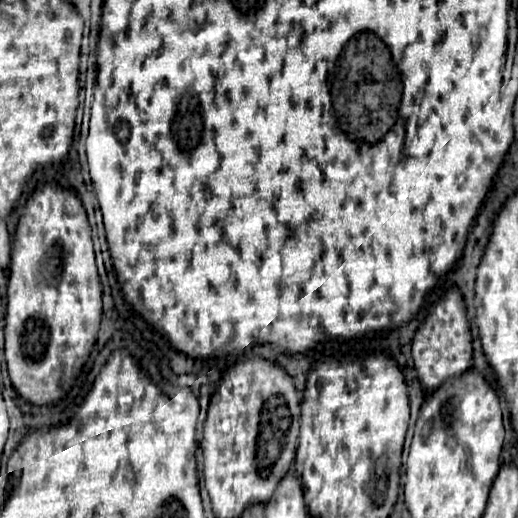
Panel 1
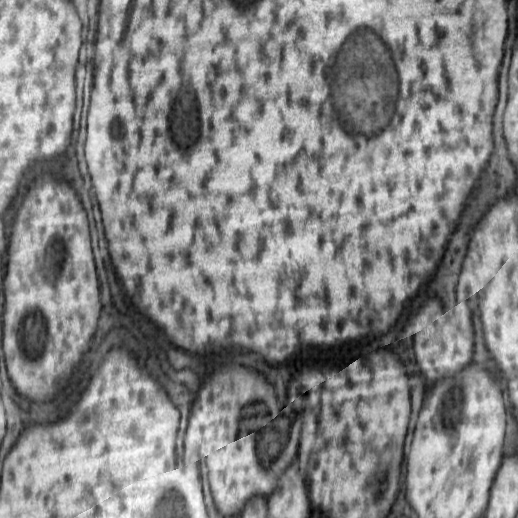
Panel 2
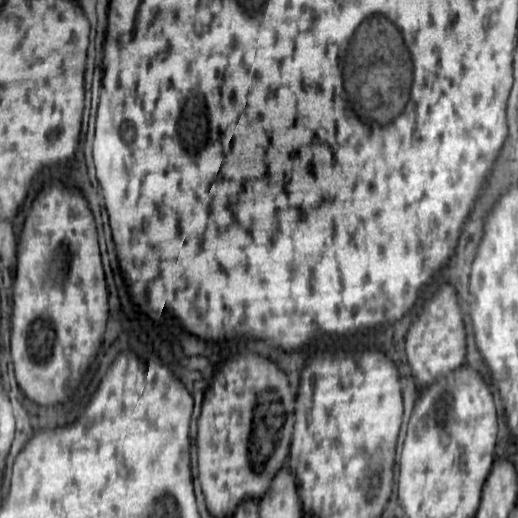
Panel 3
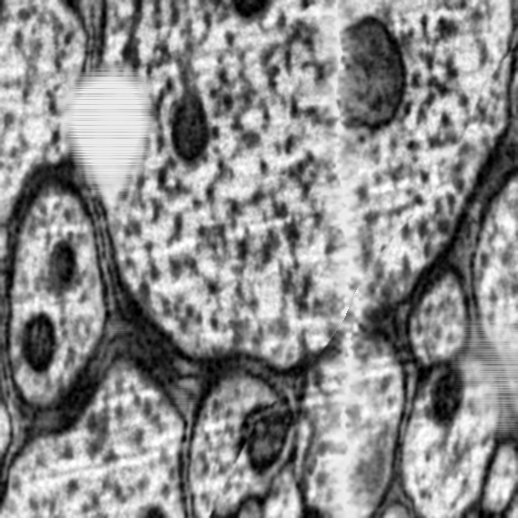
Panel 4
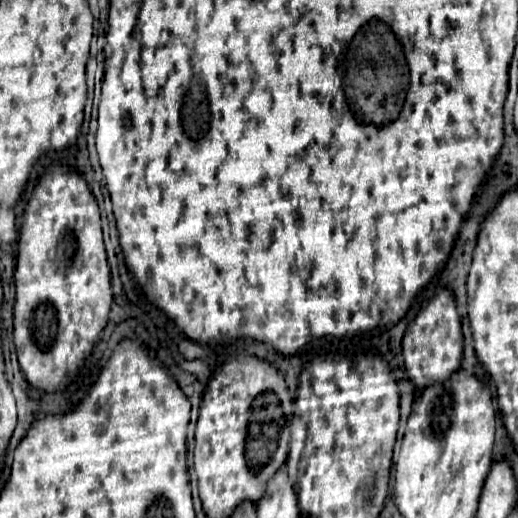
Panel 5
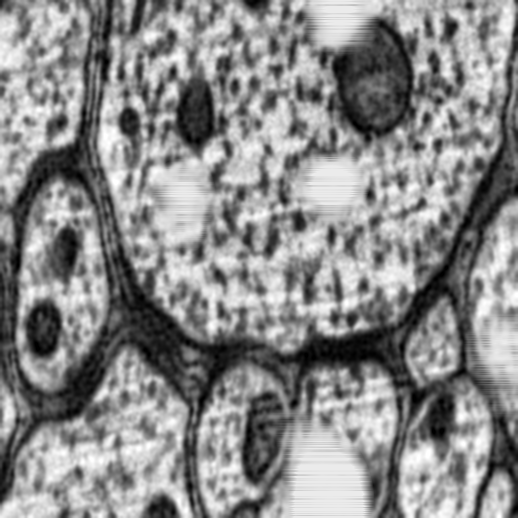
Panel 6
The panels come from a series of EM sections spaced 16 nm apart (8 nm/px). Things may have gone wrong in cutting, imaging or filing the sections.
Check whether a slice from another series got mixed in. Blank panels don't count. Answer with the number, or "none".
none

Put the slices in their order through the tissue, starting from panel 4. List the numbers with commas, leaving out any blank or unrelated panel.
4, 5, 2, 6, 3, 1

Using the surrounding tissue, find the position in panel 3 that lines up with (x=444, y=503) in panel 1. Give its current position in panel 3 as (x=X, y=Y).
(x=438, y=501)

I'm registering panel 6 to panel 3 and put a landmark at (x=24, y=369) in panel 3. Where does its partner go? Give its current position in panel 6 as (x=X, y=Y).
(x=27, y=360)

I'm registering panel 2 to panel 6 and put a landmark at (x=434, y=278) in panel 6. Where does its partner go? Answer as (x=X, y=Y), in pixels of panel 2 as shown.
(x=423, y=286)

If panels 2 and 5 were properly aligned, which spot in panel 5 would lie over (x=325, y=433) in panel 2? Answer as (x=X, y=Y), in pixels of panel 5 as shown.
(x=314, y=441)

